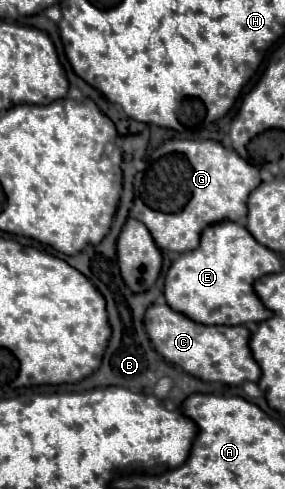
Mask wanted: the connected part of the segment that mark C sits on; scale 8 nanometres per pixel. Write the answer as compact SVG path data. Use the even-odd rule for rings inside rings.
M152 304L144 314L144 328L146 328L146 334L158 354L162 354L174 366L182 368L184 372L188 372L204 382L244 384L244 382L256 382L260 378L260 368L248 348L250 332L244 326L202 326L202 324L188 320L184 314L174 312L168 304Z

